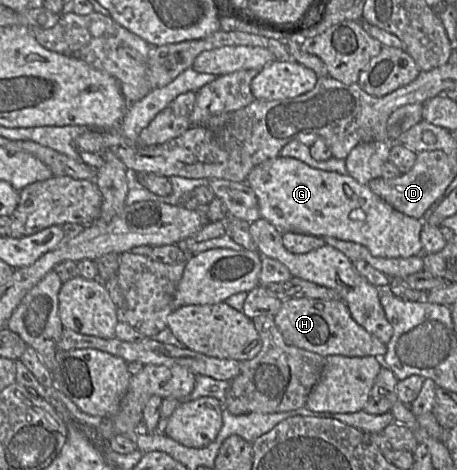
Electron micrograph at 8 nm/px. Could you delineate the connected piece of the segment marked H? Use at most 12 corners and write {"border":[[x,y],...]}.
{"border":[[341,300],[282,301],[286,344],[323,357],[382,357]]}

